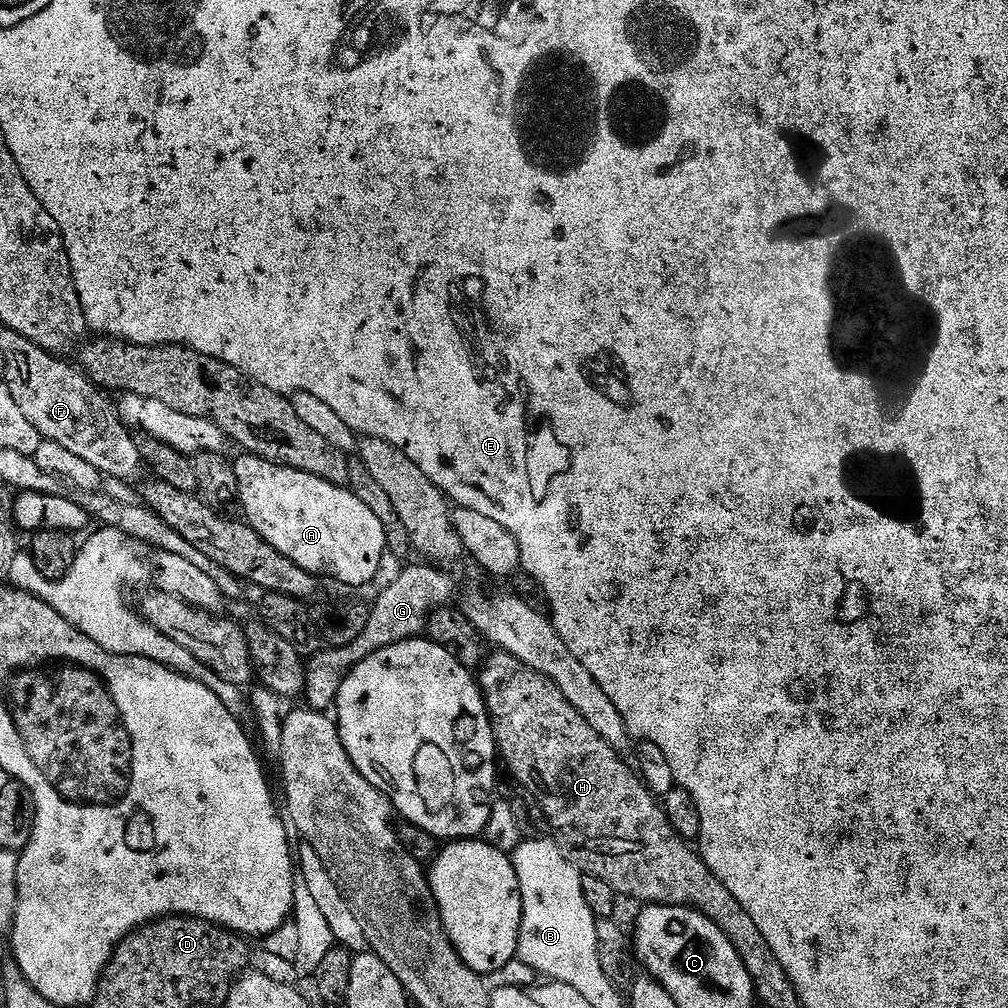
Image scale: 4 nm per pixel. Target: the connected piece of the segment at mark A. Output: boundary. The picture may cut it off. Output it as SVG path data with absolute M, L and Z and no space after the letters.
M240 454L234 460L240 499L239 507L244 507L243 519L257 532L278 554L286 554L290 562L302 566L310 575L317 578L325 576L328 580L337 580L340 584L349 584L352 588L360 588L368 584L380 572L380 563L386 557L386 530L382 530L382 522L362 502L358 502L355 494L347 487L331 484L322 478L314 478L314 474L299 472L260 456Z

